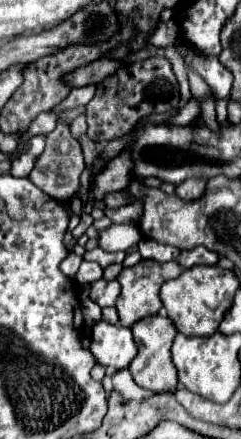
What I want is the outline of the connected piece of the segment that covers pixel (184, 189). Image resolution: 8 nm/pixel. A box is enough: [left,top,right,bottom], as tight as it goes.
[175,179,205,201]

